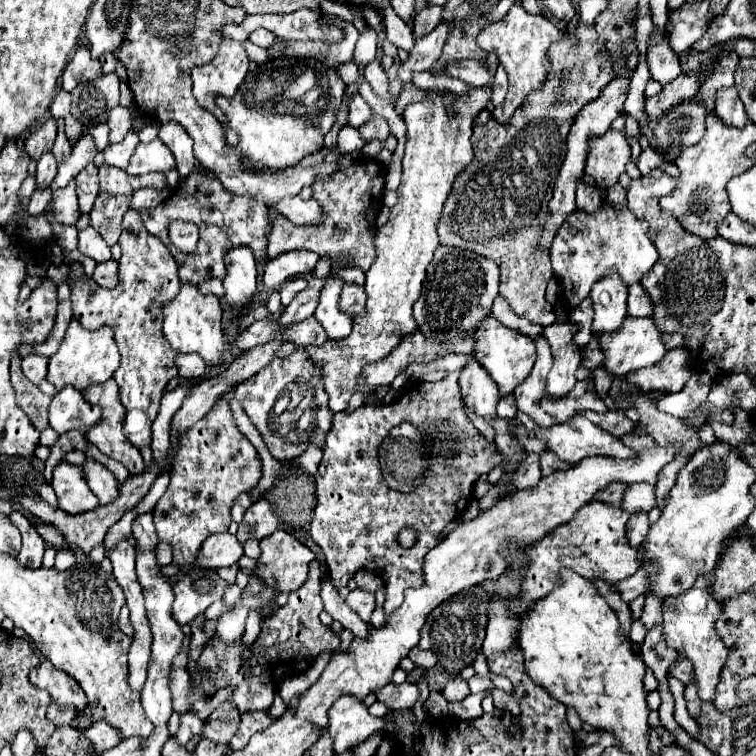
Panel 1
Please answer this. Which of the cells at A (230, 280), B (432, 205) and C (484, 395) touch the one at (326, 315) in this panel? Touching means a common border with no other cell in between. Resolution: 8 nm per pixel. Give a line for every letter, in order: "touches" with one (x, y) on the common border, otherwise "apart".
A: apart
B: touches (348, 334)
C: apart

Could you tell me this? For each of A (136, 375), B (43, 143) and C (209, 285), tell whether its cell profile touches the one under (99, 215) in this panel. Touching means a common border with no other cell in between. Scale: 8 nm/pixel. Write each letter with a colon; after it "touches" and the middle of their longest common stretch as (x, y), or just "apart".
A: touches (121, 224)
B: apart
C: apart

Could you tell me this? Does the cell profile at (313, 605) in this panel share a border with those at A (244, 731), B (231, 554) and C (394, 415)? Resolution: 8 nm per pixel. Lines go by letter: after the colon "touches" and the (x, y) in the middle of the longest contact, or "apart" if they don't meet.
A: touches (254, 709)
B: apart
C: touches (323, 565)

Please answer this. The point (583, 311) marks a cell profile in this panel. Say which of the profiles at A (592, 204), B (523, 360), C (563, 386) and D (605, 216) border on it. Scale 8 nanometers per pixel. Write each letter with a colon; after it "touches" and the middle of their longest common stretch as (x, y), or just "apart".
A: apart
B: apart
C: touches (575, 331)
D: touches (579, 303)

